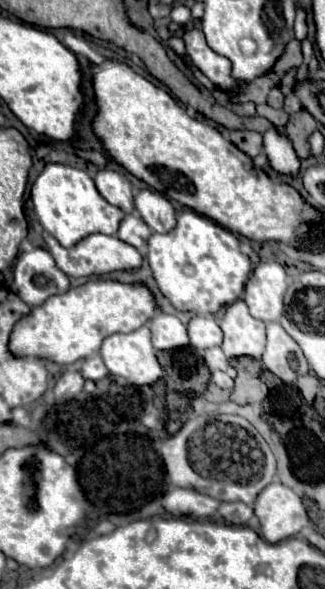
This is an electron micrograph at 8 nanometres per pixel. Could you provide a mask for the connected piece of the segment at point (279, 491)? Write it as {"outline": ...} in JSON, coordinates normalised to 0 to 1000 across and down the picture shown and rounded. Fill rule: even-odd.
{"outline":[[[834,820],[797,837],[785,874],[797,878],[803,905],[828,922],[902,912],[951,891],[926,844],[871,820]]]}

